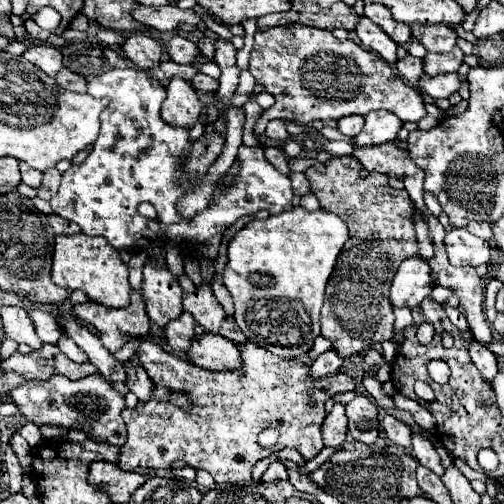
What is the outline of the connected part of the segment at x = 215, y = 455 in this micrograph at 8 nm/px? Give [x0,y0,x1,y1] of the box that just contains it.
[120,336,354,484]

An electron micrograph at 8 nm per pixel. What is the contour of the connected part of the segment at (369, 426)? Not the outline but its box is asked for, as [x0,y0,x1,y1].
[346,396,378,444]

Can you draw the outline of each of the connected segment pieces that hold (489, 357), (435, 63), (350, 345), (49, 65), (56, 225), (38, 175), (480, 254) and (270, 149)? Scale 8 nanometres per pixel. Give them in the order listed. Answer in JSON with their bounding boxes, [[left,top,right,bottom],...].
[[470,340,498,382],[424,46,464,76],[306,156,418,360],[24,44,64,76],[48,214,80,234],[20,164,42,188],[446,228,490,266],[264,144,290,174]]

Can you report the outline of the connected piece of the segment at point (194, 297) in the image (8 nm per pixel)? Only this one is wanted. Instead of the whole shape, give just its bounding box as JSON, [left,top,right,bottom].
[182,284,226,334]

